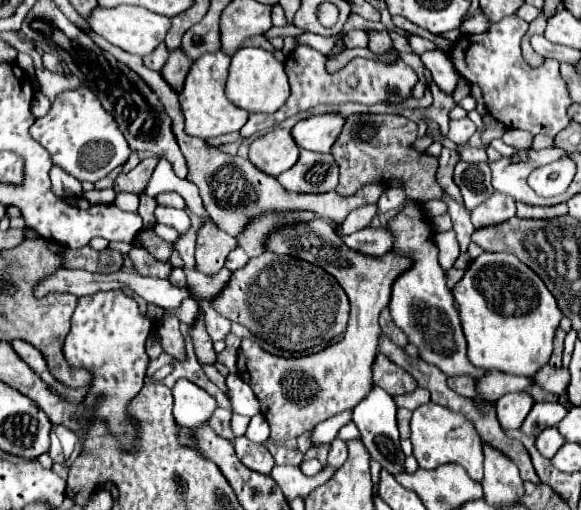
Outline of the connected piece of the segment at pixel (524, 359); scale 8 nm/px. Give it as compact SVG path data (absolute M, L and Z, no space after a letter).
M482 253L470 263L460 283L454 287L454 299L460 309L462 329L468 341L468 359L480 369L500 369L512 375L534 375L544 367L552 355L552 339L562 313L556 305L556 299L546 289L544 281L524 265L516 255L510 253Z

